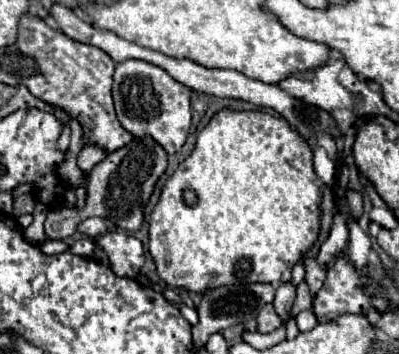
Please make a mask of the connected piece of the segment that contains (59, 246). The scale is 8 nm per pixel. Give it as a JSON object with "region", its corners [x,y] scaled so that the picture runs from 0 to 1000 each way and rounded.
{"region":[[[113,678],[113,684],[103,689],[103,706],[108,706],[113,718],[153,718],[153,712],[168,712],[173,695],[168,695],[158,678]]]}

